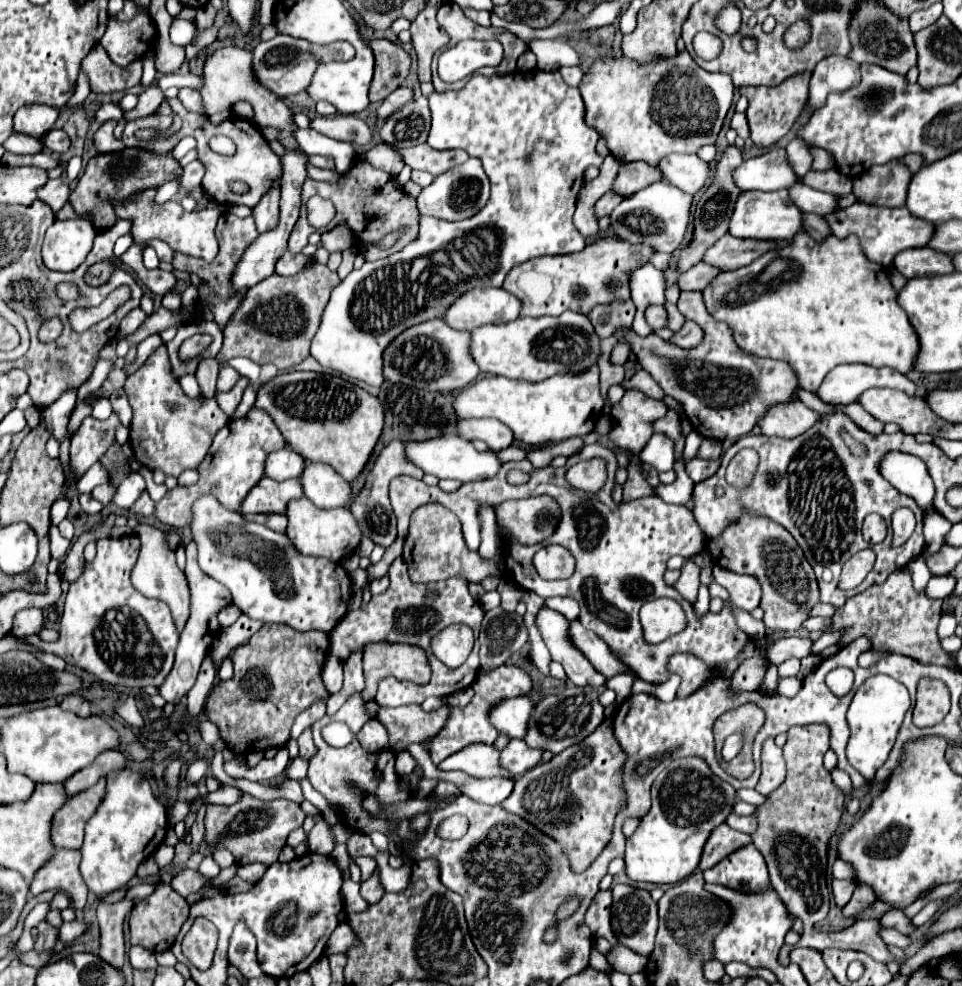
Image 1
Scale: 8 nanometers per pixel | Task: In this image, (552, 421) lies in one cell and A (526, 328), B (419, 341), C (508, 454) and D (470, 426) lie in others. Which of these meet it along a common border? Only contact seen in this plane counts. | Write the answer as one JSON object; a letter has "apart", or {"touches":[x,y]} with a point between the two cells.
{"A":{"touches":[539,381]},"B":{"touches":[469,384]},"C":{"touches":[523,444]},"D":{"touches":[494,418]}}

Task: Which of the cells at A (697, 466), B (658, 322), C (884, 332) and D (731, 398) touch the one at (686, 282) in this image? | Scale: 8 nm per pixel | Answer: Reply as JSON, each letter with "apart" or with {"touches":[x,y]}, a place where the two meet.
{"A":"apart","B":"apart","C":{"touches":[709,283]},"D":{"touches":[692,290]}}

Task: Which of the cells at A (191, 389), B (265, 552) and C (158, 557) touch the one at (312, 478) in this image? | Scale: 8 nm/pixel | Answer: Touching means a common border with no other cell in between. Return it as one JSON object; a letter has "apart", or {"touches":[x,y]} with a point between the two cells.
{"A":"apart","B":"apart","C":"apart"}

